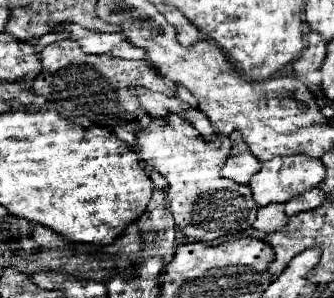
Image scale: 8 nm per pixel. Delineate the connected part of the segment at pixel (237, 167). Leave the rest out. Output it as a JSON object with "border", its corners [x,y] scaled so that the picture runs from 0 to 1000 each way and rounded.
{"border":[[[704,480],[692,493],[692,527],[674,540],[662,567],[662,587],[704,614],[740,621],[746,601],[769,581],[769,567],[781,567],[781,540],[751,520],[734,480]]]}

